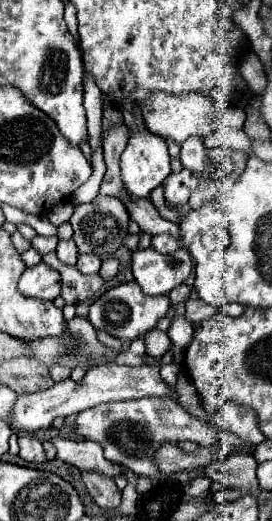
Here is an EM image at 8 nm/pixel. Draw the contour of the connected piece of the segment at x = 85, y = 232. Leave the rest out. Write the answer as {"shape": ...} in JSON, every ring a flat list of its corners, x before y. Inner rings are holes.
{"shape":[[98,195,92,203,86,205,78,205,74,209,74,215,70,219,70,225,74,229,74,243,78,247,80,255,86,253,96,253,96,255,112,255,120,245,122,239,128,233,128,211,126,207,120,203,120,199,112,199,112,197,102,197]]}

